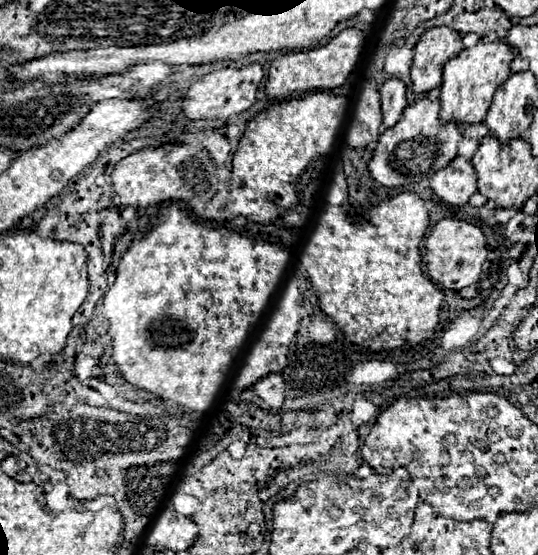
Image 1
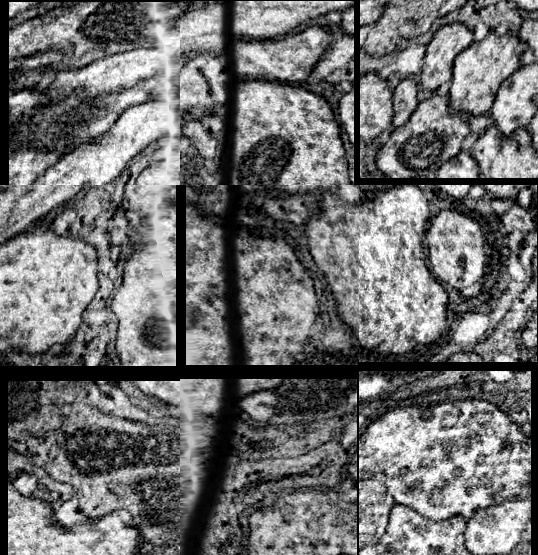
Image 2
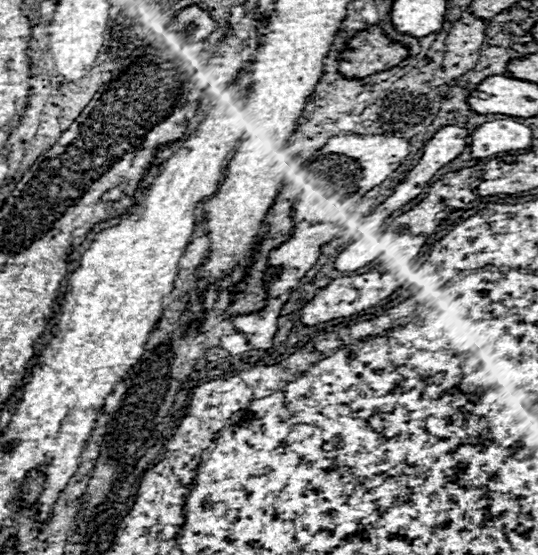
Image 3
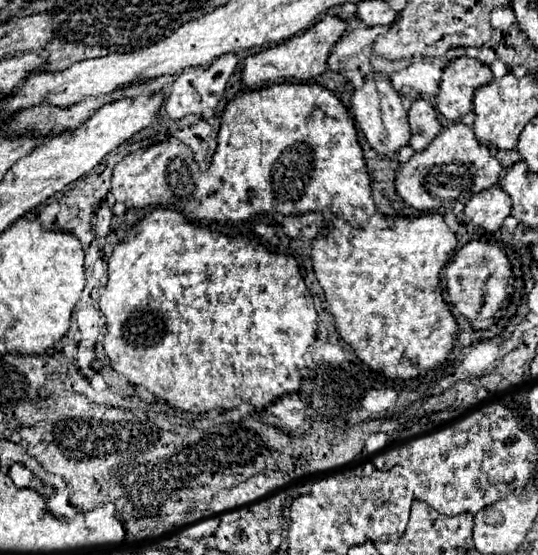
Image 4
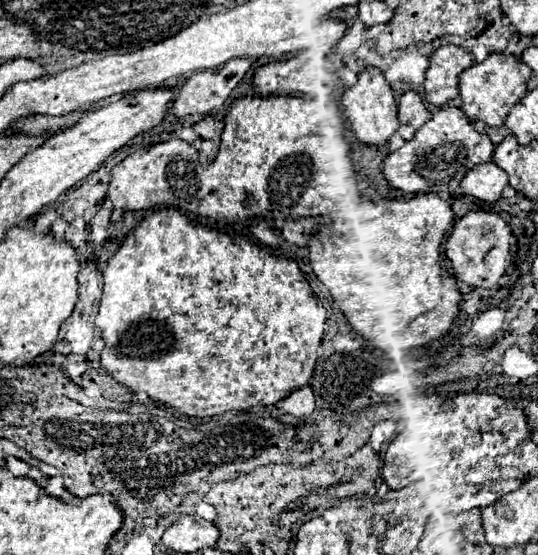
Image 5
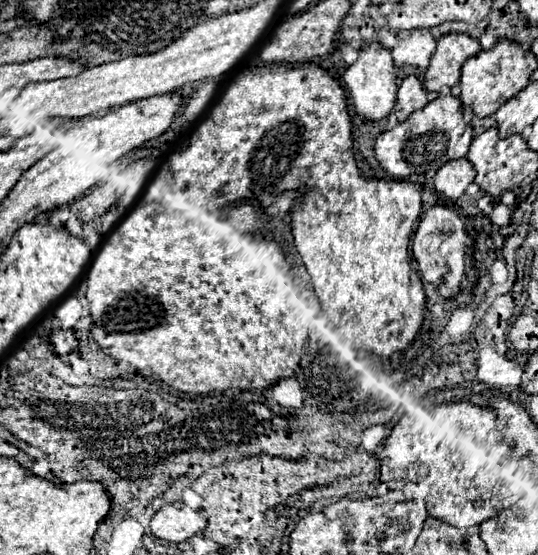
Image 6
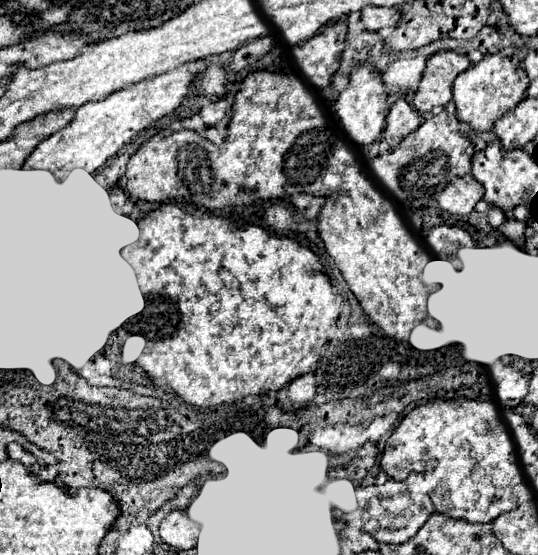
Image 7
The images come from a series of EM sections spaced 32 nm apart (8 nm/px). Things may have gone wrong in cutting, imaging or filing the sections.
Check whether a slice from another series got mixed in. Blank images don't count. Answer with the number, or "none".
3

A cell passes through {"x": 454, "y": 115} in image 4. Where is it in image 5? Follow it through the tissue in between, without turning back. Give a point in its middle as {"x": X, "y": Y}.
{"x": 442, "y": 83}

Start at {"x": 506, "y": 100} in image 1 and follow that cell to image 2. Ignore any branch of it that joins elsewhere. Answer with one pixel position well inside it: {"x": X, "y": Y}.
{"x": 518, "y": 99}

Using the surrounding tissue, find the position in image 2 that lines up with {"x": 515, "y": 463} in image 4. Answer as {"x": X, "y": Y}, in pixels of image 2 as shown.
{"x": 509, "y": 467}

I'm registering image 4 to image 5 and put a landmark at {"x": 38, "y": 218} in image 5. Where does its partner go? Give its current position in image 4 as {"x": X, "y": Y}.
{"x": 44, "y": 207}

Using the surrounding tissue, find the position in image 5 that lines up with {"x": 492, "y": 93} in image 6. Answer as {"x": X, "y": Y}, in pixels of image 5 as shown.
{"x": 496, "y": 101}

